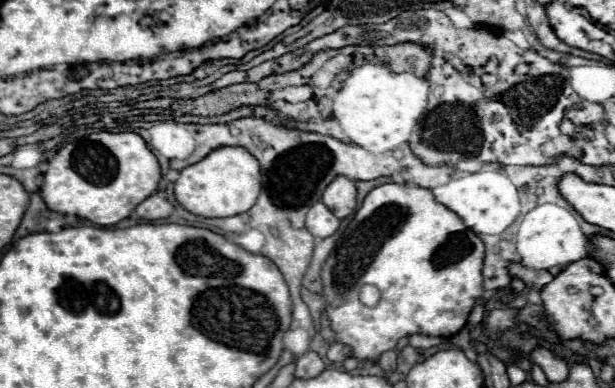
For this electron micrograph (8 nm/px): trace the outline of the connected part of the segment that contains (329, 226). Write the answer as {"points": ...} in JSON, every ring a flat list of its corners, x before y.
{"points":[[319,201,307,213,307,229,315,237,325,239,325,237,333,235,339,229,339,219]]}

